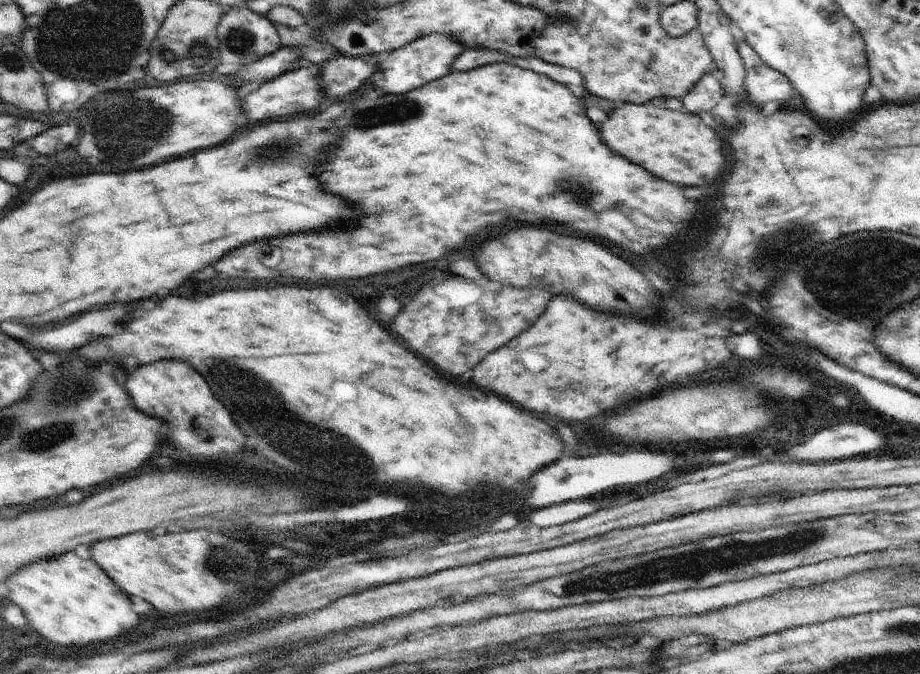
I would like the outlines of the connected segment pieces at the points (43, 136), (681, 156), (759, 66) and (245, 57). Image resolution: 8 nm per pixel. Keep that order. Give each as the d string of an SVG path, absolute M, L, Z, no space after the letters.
M54 124L52 128L44 130L38 136L33 137L32 148L38 154L58 154L64 148L72 146L72 142L78 138L78 124Z
M620 103L604 118L604 142L614 152L640 164L654 176L680 186L710 186L726 168L723 132L707 126L692 113L678 112L652 104Z
M742 40L737 46L746 68L744 88L750 104L761 110L774 106L781 108L800 108L806 110L801 95L794 90L790 80L774 68L770 68L748 42Z
M245 5L230 7L230 10L218 22L216 36L218 37L217 55L220 64L236 64L240 67L258 62L283 46L274 23L270 22L264 14L252 12Z

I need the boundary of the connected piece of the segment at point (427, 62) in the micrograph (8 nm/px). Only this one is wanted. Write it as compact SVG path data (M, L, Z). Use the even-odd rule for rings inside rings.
M438 33L430 34L413 40L410 44L382 56L379 60L380 64L376 66L378 73L370 78L369 82L374 84L374 88L384 90L385 94L410 92L414 88L424 86L424 84L450 73L454 60L465 50L466 46L462 42L458 42L456 38L452 38L452 36Z

